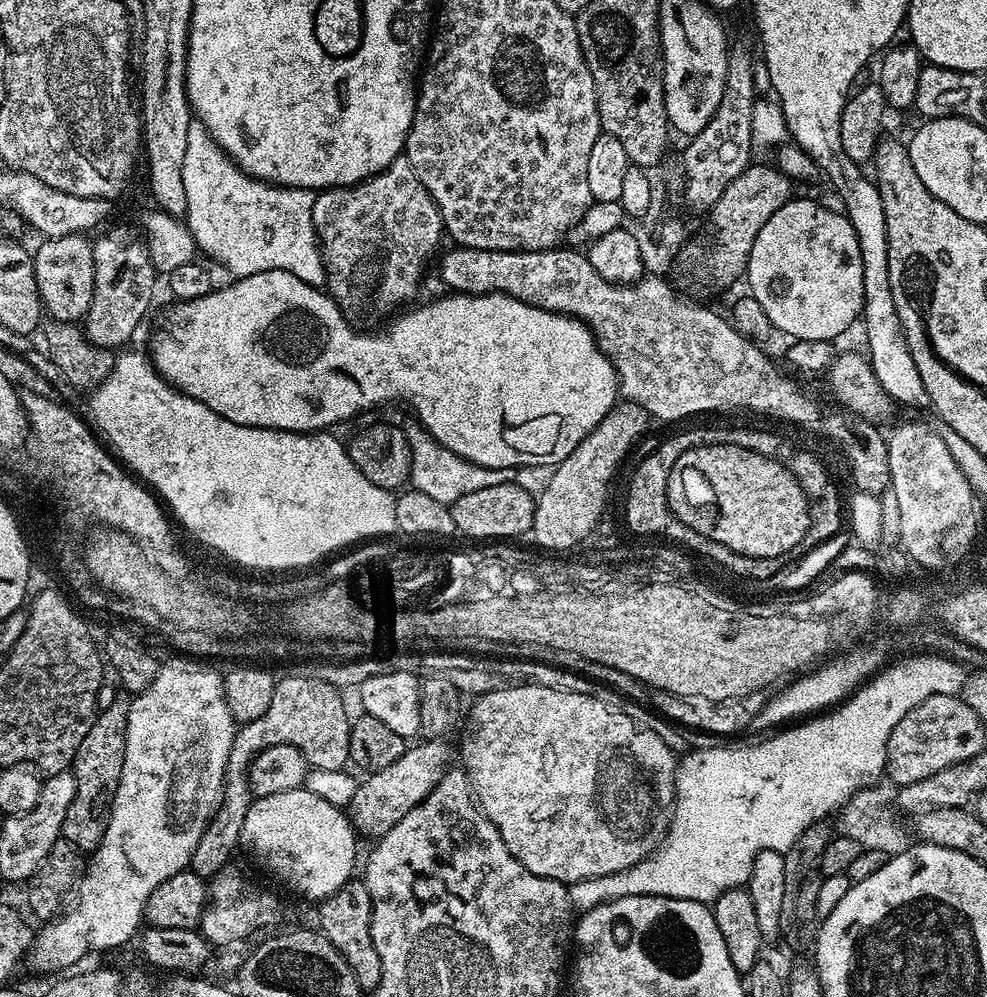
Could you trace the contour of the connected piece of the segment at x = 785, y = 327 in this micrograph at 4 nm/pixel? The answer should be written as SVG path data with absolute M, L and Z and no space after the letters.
M793 198L772 215L770 222L758 230L758 238L754 238L746 273L747 291L762 305L762 310L766 310L766 318L770 318L773 329L777 333L785 332L792 340L835 341L836 336L861 319L864 311L862 250L858 246L858 234L854 234L848 217L836 212L812 200Z

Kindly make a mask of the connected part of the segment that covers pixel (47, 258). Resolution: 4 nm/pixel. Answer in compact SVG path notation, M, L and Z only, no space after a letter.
M72 233L65 237L50 237L43 241L40 249L35 249L32 265L36 271L36 285L40 295L43 311L51 319L61 320L67 324L83 321L84 315L90 310L90 302L94 298L94 254L93 241L87 235Z

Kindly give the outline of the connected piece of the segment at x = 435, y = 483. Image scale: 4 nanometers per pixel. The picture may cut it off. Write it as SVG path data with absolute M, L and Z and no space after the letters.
M419 426L407 429L412 455L412 475L410 484L413 489L428 497L451 506L462 498L462 494L474 494L474 490L486 490L486 486L507 484L513 479L511 468L483 468L464 460L448 448L443 448L425 428Z

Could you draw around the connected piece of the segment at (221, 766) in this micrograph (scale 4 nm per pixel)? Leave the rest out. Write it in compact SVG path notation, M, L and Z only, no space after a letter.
M172 664L169 668L164 666L146 690L131 697L126 758L106 834L91 853L89 860L92 861L89 864L87 861L70 903L59 916L47 921L41 932L35 933L32 947L28 949L27 963L44 972L63 973L68 970L63 968L78 963L83 956L104 952L107 948L120 948L141 931L148 899L162 882L166 882L166 878L185 871L191 865L198 838L202 838L212 816L220 809L226 764L237 727L230 706L226 706L224 701L224 682L219 671L183 668L180 664Z

